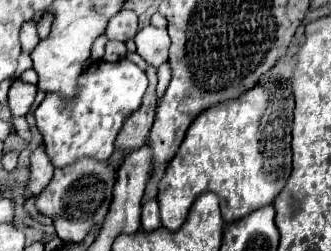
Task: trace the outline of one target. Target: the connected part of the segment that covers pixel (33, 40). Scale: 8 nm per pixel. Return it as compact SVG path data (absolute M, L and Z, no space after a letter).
M29 20L29 22L25 22L25 26L21 28L21 46L23 46L23 52L31 54L37 44L39 44L37 26L35 26L33 20Z

